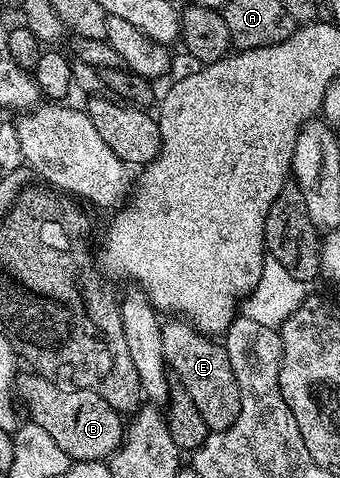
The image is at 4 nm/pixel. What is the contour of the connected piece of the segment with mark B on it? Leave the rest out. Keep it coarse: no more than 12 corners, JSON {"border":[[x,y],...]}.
{"border":[[20,376],[27,417],[72,462],[103,461],[124,418],[101,395]]}

